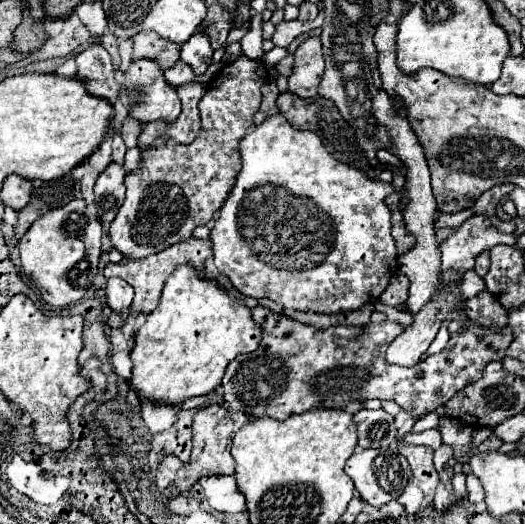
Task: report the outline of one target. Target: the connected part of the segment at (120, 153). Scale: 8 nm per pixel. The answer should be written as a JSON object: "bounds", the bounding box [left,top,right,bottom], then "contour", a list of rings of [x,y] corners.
{"bounds":[112,132,126,164],"contour":[[[116,132],[114,140],[112,140],[112,162],[124,164],[124,154],[126,154],[126,144],[124,144],[122,136]]]}

